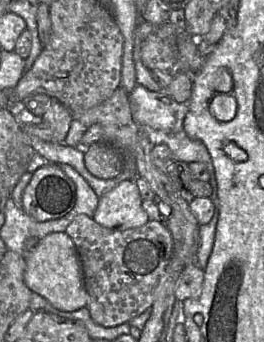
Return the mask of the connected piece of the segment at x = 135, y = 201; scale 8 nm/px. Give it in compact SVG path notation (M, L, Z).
M125 180L100 197L93 216L103 227L127 230L146 224L150 219L143 208L136 180Z

